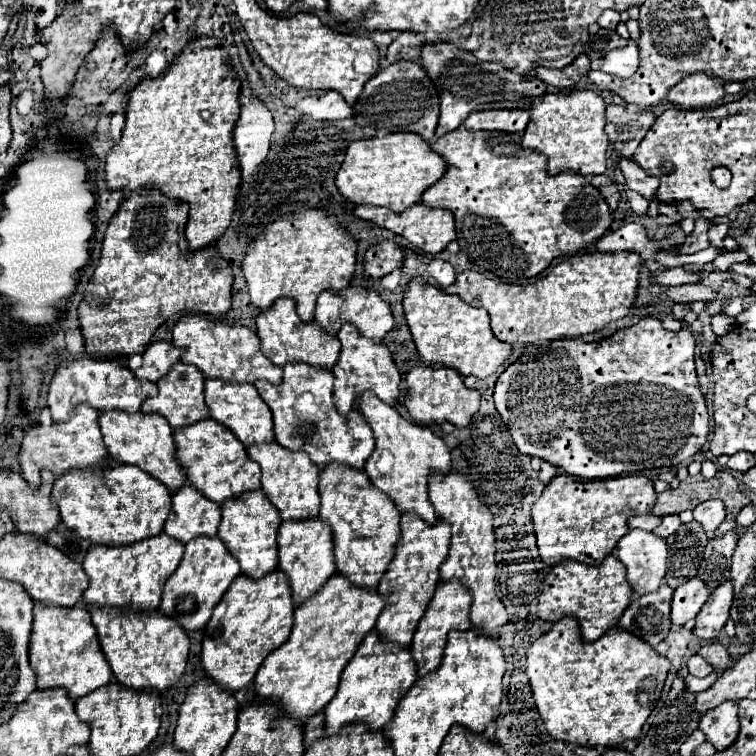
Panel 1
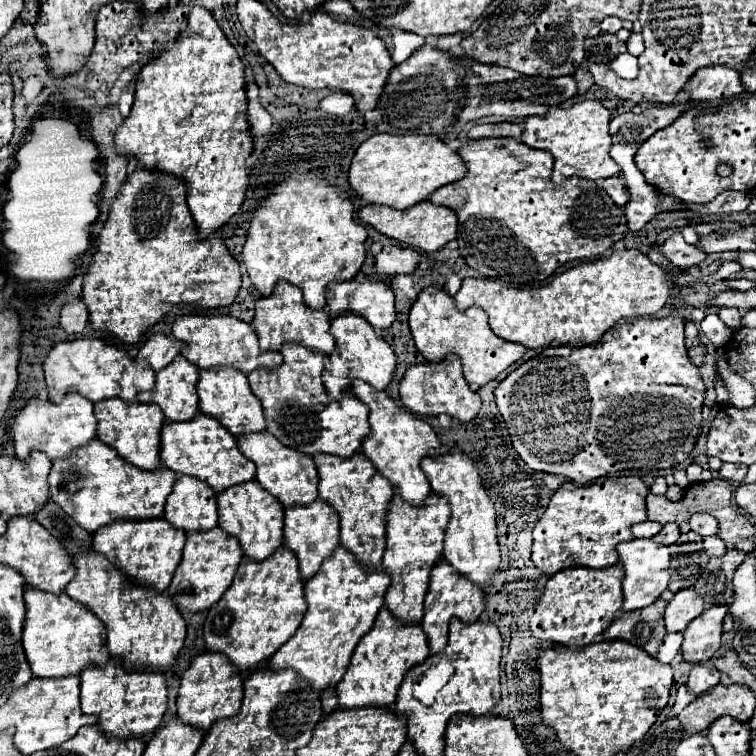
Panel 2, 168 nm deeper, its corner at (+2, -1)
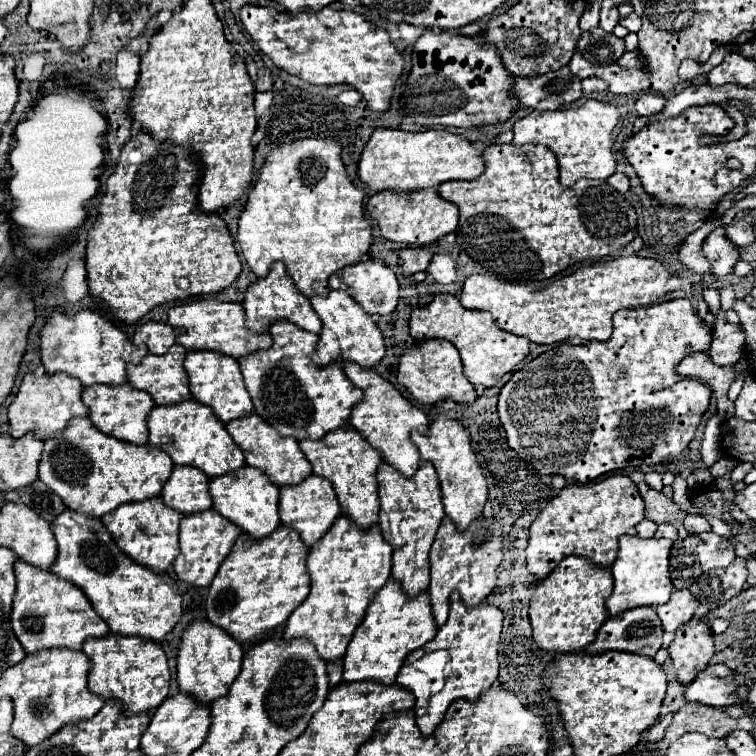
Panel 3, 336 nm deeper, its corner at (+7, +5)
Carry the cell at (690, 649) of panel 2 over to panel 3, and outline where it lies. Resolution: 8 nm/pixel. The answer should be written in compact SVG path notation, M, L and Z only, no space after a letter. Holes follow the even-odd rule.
M692 618L688 624L676 630L668 652L678 680L684 684L692 682L696 674L708 666L714 654L714 634L708 628L708 620Z

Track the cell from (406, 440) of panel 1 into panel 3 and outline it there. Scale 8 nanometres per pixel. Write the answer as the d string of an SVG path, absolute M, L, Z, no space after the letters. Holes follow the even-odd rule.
M344 364L344 374L354 386L358 386L364 392L364 398L352 408L350 424L372 444L372 448L376 448L382 454L386 464L396 468L402 476L412 478L420 466L420 454L410 434L412 430L426 434L430 426L428 416L420 408L412 406L388 380L384 380L374 370L362 370L356 364Z

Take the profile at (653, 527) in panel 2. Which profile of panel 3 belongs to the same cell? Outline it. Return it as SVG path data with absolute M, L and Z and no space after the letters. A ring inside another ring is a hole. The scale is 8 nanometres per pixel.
M642 520L638 526L636 526L636 532L638 532L638 536L640 538L652 538L654 536L654 532L656 532L656 528L658 528L658 524L656 522L652 522L652 520Z

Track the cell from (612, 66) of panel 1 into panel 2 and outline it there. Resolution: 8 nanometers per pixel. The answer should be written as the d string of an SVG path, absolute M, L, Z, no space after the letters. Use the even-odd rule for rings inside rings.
M619 54L619 56L609 64L609 68L611 68L615 74L619 74L621 78L625 78L625 80L637 78L637 58L631 56L631 54Z

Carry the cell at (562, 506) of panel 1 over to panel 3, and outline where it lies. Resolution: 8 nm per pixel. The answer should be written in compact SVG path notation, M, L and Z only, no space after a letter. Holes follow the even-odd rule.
M614 474L608 476L596 484L572 484L566 486L554 496L546 508L536 516L536 520L530 526L528 534L528 546L526 546L526 562L530 574L534 574L538 580L546 578L560 562L562 558L574 554L590 558L594 564L610 566L618 556L618 536L622 534L636 534L634 526L644 520L644 502L636 488L636 484L626 474Z

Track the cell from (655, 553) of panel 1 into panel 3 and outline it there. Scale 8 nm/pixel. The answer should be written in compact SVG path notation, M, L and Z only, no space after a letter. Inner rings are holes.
M620 536L618 558L612 564L614 592L606 600L606 610L610 616L636 606L658 606L668 602L672 594L672 582L668 572L668 558L672 540L666 538L640 538L640 536Z

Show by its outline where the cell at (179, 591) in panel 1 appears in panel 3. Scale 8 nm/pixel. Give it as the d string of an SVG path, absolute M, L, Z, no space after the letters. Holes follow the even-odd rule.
M214 508L200 512L200 514L184 516L182 524L180 524L180 554L176 556L176 560L172 564L174 574L186 584L200 586L200 588L210 586L220 564L230 554L238 536L240 536L240 528L236 524L232 524L230 520L222 518Z

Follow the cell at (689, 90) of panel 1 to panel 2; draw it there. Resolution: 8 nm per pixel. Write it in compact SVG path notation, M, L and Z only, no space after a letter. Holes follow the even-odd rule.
M729 66L701 68L685 84L685 92L689 92L691 100L695 102L707 102L715 98L733 98L743 90L745 88L741 82L741 72Z

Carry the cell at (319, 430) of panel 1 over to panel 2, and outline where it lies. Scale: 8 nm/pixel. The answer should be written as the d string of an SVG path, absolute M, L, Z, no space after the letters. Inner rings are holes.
M285 344L281 348L283 364L275 370L253 370L247 378L253 394L261 400L267 430L279 438L285 446L295 448L305 454L335 454L341 458L351 458L361 450L361 442L369 432L369 408L355 398L353 392L341 396L341 400L331 400L321 382L321 372L325 368L327 356L315 352L303 344Z

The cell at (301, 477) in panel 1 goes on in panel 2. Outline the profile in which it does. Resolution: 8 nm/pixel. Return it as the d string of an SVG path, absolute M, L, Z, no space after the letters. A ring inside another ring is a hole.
M267 430L253 432L253 434L243 434L237 438L237 446L245 458L249 458L257 466L257 482L271 492L277 500L281 500L283 506L293 506L293 504L309 504L317 498L317 468L315 462L309 454L297 452L293 448L283 446L273 434Z

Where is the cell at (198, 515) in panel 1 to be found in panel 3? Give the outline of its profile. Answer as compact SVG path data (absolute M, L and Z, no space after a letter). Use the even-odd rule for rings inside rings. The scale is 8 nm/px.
M174 466L162 490L162 502L184 516L206 512L212 508L208 482L210 478L202 470L192 466Z

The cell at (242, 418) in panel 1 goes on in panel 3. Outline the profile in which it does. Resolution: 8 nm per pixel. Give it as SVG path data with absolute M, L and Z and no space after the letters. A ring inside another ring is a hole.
M188 352L184 360L184 368L190 376L190 392L192 398L200 404L206 404L214 410L214 414L226 424L236 418L250 416L254 412L252 398L244 388L242 372L238 368L238 362L234 358L228 358L218 352Z

